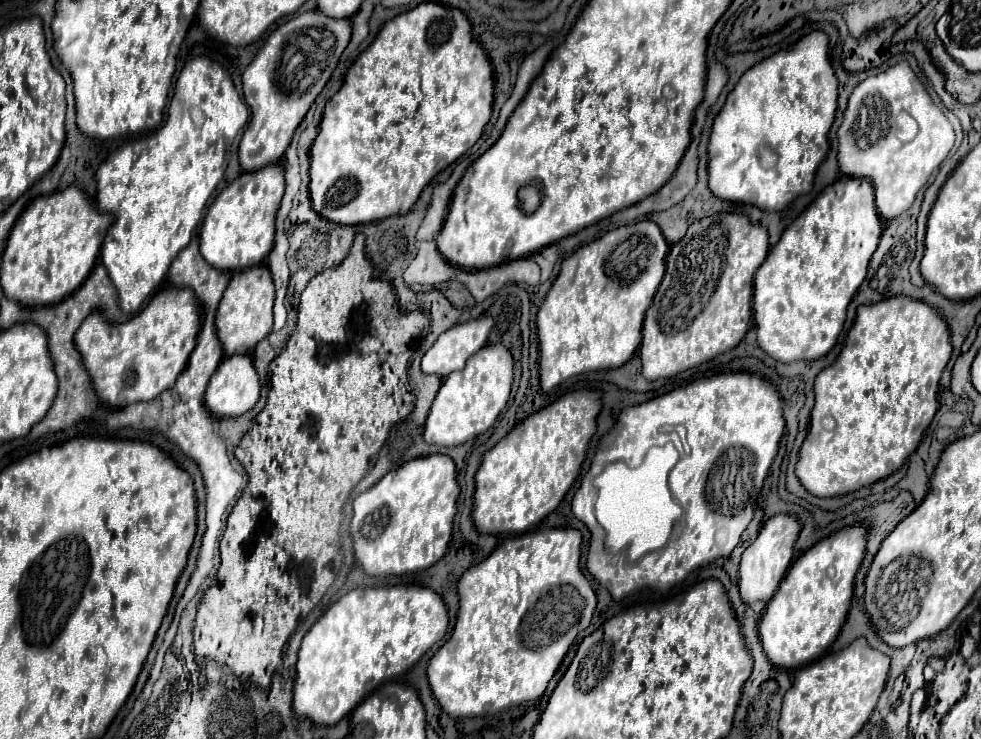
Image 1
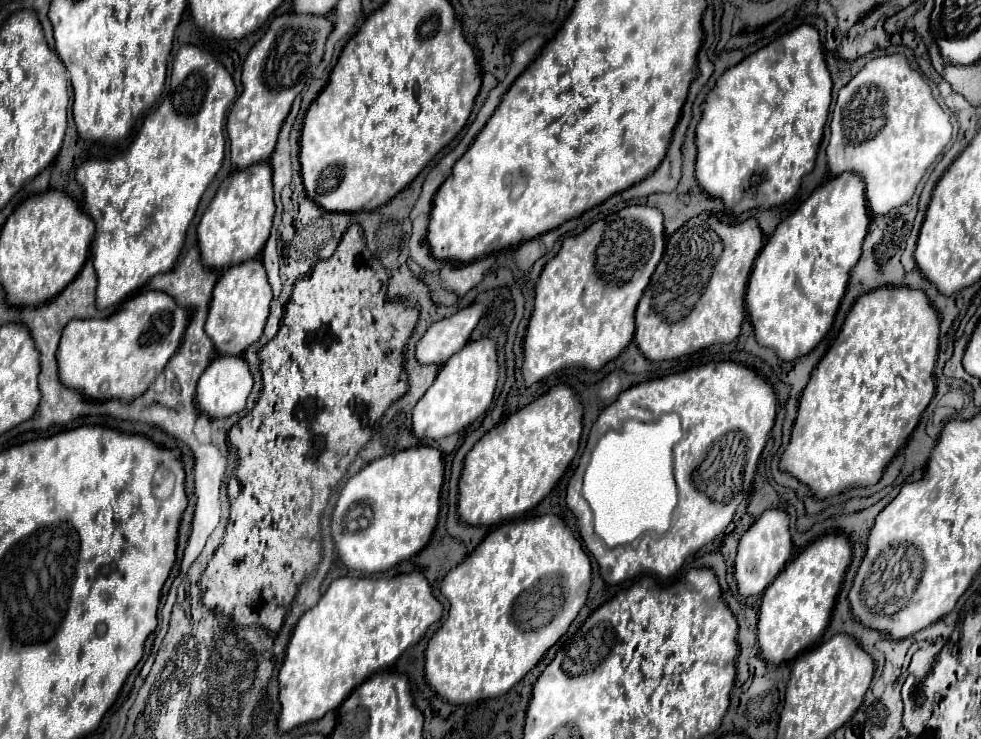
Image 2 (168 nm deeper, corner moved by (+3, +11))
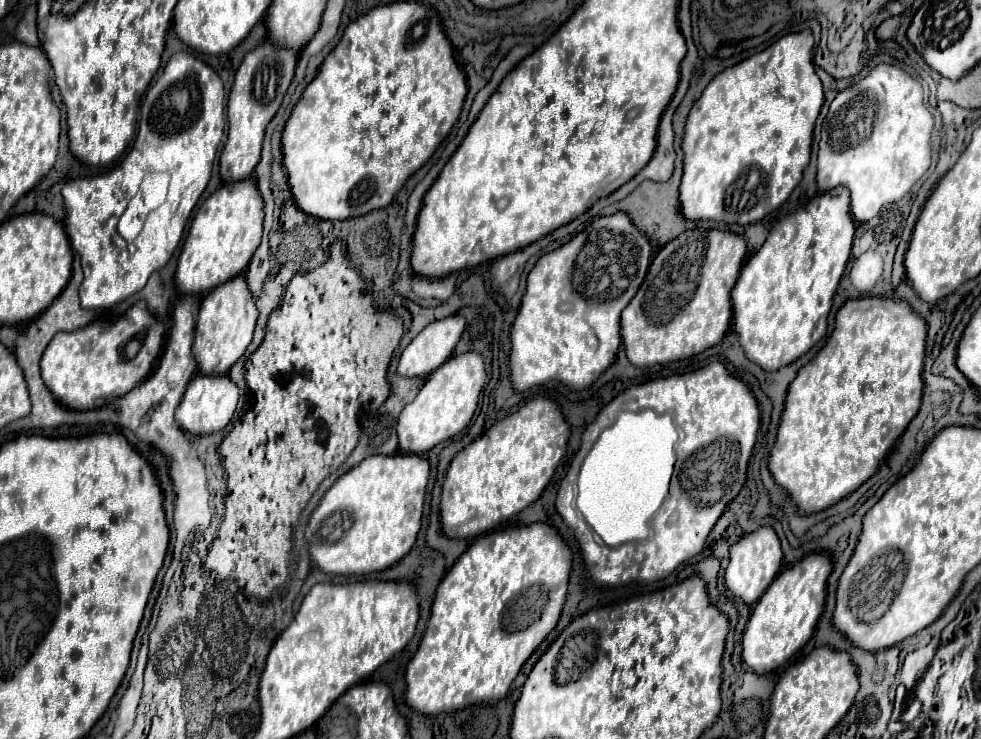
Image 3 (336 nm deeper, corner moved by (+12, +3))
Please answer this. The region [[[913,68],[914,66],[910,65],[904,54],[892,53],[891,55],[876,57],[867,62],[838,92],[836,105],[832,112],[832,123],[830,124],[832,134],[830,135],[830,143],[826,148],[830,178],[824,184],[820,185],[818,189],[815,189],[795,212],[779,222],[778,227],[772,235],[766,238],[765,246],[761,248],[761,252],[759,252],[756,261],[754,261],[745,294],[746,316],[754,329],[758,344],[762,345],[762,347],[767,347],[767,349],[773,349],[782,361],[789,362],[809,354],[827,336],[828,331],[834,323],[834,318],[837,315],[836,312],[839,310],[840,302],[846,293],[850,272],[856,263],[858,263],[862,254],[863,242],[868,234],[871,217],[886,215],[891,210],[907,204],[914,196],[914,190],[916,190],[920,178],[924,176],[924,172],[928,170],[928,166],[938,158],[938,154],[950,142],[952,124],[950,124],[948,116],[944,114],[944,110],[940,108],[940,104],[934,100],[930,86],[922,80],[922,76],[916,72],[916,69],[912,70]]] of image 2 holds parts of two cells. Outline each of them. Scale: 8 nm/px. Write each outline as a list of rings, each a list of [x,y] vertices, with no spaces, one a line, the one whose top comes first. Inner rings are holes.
[[[891,54],[867,62],[838,92],[832,112],[830,143],[826,148],[830,177],[843,172],[856,173],[864,179],[867,206],[871,216],[883,216],[904,206],[914,196],[914,190],[928,166],[946,148],[952,136],[952,124],[940,104],[934,100],[930,86],[911,66],[904,54]]]
[[[843,172],[830,177],[795,212],[779,222],[754,261],[745,294],[746,316],[758,344],[773,349],[780,360],[789,362],[809,354],[827,336],[846,293],[850,272],[862,254],[871,217],[864,179],[856,173]]]

